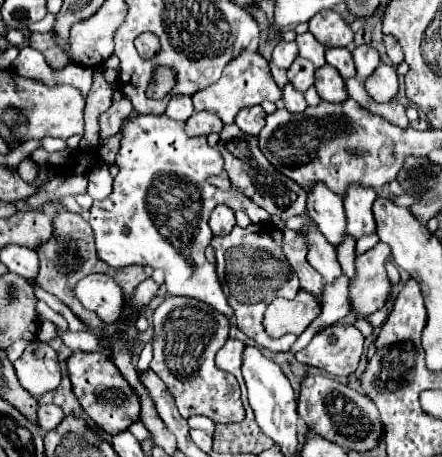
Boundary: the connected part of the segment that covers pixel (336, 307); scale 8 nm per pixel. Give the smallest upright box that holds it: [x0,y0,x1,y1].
[290,276,352,354]

